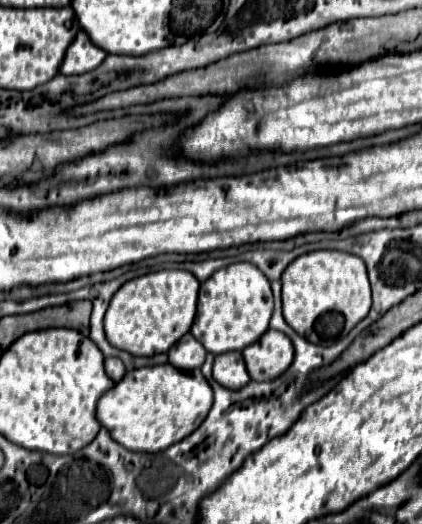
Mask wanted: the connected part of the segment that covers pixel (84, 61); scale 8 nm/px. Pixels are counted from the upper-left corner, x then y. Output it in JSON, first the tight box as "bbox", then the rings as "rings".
{"bbox":[61,32,107,74],"rings":[[[79,32],[65,54],[61,74],[85,74],[89,70],[95,70],[105,58],[107,58],[105,50],[95,46],[85,32]]]}

